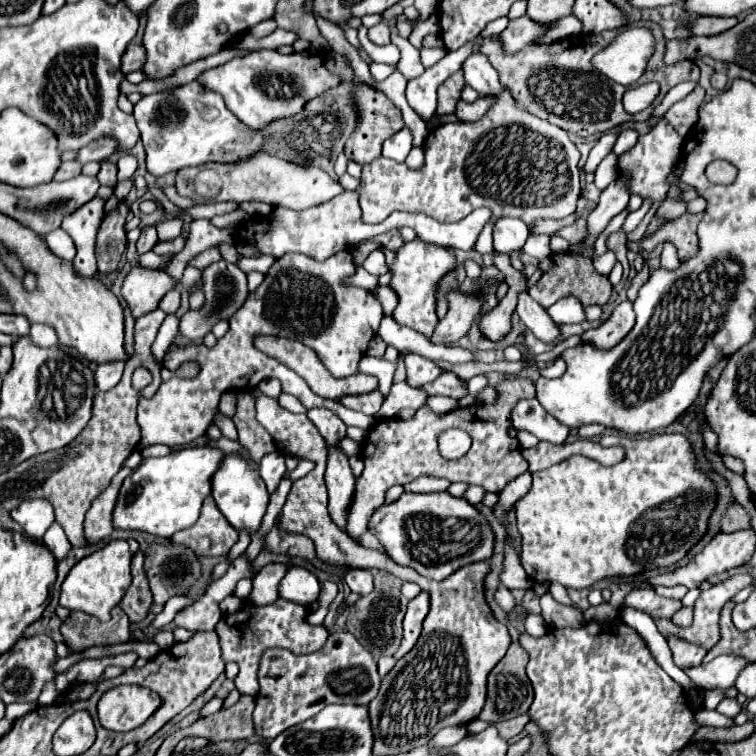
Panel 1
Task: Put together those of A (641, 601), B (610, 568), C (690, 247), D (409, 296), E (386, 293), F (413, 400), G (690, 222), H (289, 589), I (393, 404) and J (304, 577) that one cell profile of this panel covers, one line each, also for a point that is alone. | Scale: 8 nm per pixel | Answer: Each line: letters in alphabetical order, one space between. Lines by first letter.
A
B
C G
D
E
F I
H J

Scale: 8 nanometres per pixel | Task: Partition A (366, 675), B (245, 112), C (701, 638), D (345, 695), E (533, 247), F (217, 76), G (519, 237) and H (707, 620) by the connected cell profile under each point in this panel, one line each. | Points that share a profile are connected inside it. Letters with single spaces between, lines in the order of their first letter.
A D
B F
C H
E
G

